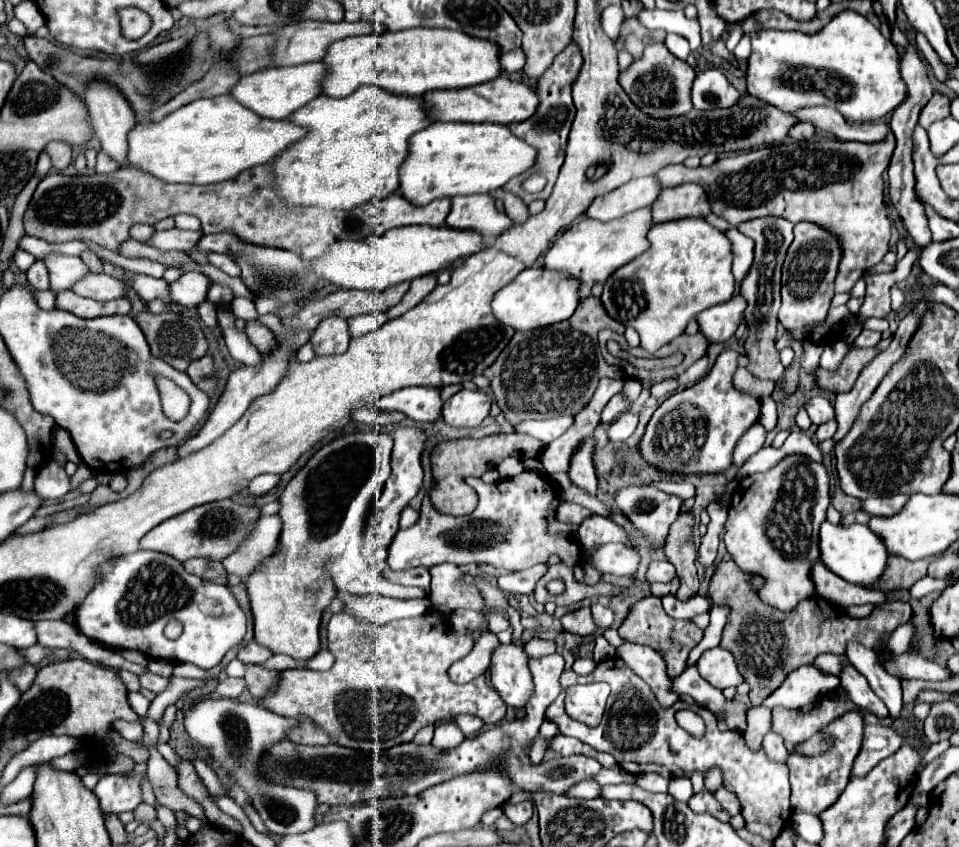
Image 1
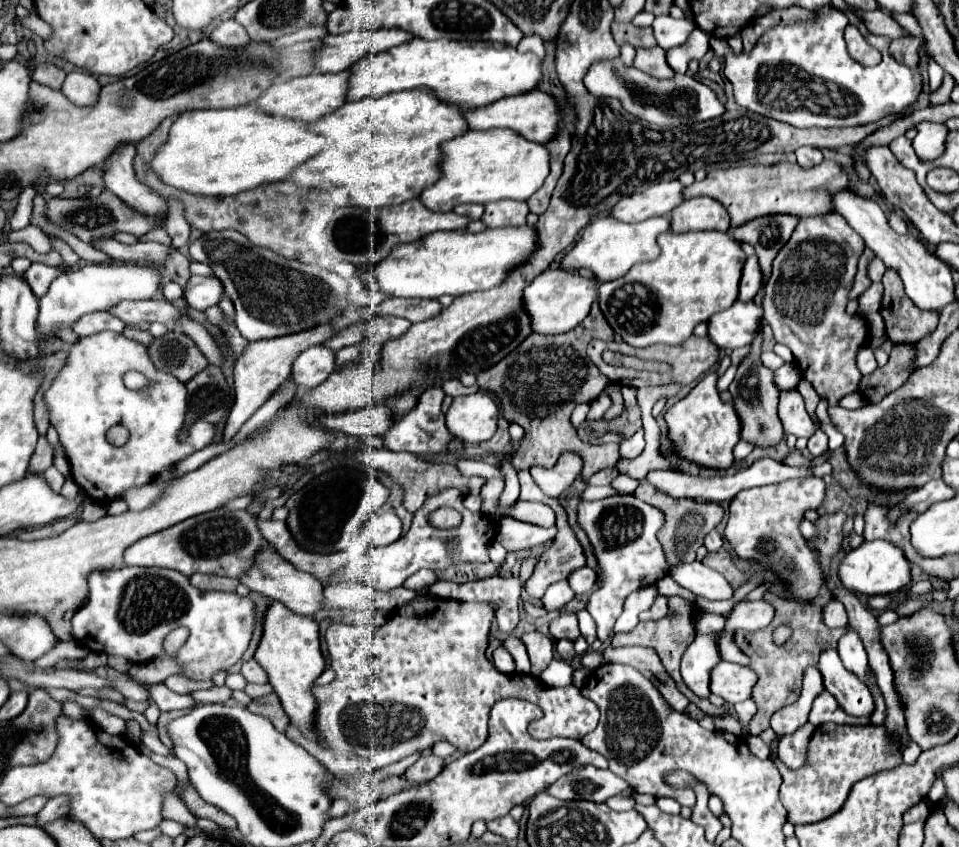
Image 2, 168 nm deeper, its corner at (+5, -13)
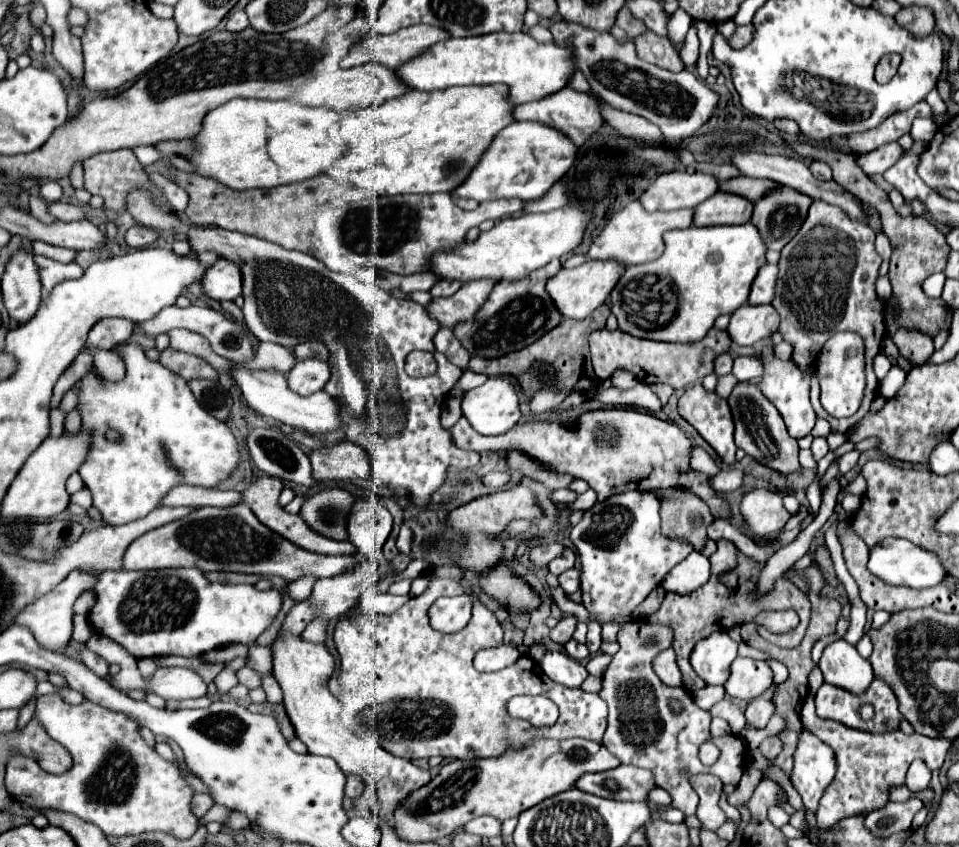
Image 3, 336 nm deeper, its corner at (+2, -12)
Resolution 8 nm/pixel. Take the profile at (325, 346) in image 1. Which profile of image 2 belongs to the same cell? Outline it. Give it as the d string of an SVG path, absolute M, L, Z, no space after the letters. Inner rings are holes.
M323 344L311 346L293 364L293 380L299 388L315 388L335 370L335 352Z

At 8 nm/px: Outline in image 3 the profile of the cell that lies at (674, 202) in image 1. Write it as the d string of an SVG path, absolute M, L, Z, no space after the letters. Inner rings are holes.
M720 191L694 209L694 225L742 225L752 217L754 203L742 195Z

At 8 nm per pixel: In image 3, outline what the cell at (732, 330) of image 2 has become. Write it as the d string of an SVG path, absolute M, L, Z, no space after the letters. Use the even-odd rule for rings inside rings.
M742 305L732 313L728 335L738 345L754 345L758 341L770 339L778 331L780 315L772 305Z

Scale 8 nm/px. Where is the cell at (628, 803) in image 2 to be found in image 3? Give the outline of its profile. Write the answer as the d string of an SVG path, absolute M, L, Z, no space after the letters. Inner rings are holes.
M654 788L650 791L650 805L656 805L656 807L670 807L672 803L672 797L668 797L668 793L662 788Z

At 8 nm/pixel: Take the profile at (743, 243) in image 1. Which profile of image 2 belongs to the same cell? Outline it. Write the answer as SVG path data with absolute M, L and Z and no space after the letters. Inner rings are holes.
M756 254L747 256L745 266L743 266L743 274L741 274L741 282L739 282L739 300L741 302L751 302L753 296L757 294L761 286L761 268Z

